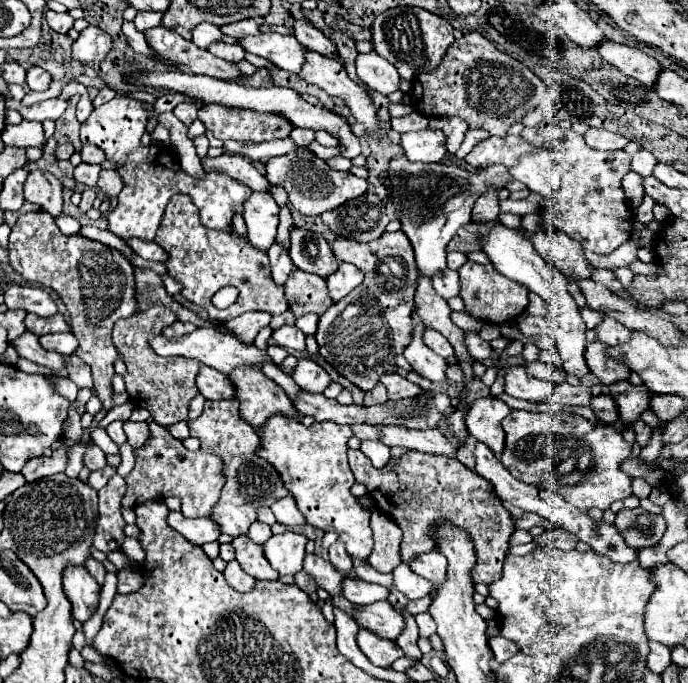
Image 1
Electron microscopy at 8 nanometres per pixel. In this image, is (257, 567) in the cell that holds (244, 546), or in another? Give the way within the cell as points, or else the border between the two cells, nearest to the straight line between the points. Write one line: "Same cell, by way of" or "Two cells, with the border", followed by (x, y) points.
Same cell, by way of (244, 558)

